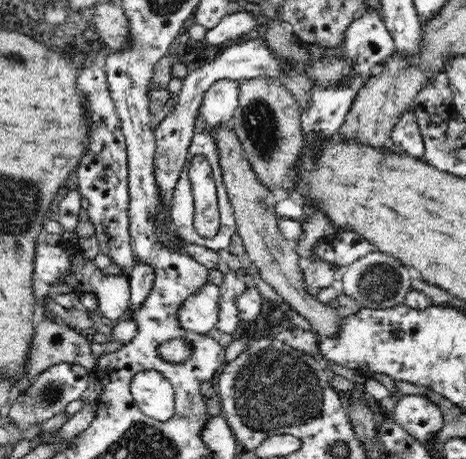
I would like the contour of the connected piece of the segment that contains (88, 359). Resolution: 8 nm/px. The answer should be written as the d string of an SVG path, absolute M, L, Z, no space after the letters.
M45 312L38 313L35 322L34 336L32 337L27 359L23 364L25 368L25 380L33 381L41 372L44 372L54 364L67 362L74 364L78 369L94 371L97 366L97 360L92 355L90 342L76 331L68 326L60 325L46 317Z

